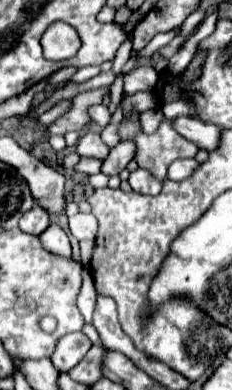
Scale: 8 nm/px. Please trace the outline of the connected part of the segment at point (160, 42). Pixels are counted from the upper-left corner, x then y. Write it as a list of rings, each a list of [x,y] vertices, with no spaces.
[[[177,27],[172,31],[157,34],[145,48],[138,52],[138,55],[142,57],[152,56],[161,47],[169,44],[172,41],[172,39],[180,33],[180,30],[180,27]]]

